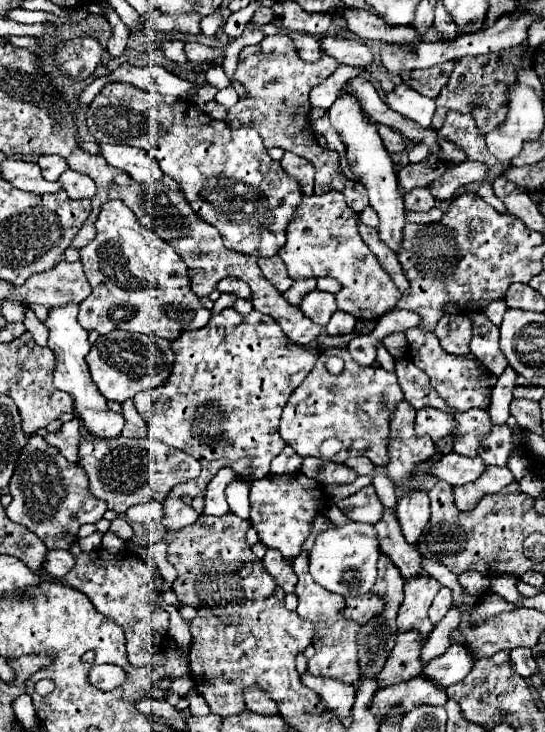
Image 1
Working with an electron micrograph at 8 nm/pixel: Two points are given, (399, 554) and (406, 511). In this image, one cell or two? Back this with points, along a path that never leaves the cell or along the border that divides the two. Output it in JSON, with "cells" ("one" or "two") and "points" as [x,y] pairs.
{"cells":"two","points":[[396,514],[396,516],[398,517],[399,525],[401,526],[404,538],[407,540],[407,543],[417,545]]}

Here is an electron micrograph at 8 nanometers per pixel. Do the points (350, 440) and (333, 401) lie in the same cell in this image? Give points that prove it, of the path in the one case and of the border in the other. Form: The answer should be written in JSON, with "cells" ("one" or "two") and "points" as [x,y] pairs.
{"cells":"one","points":[[342,405]]}

